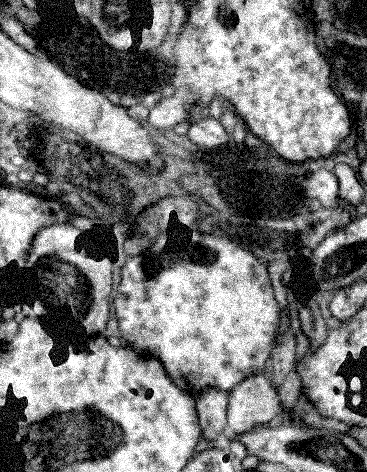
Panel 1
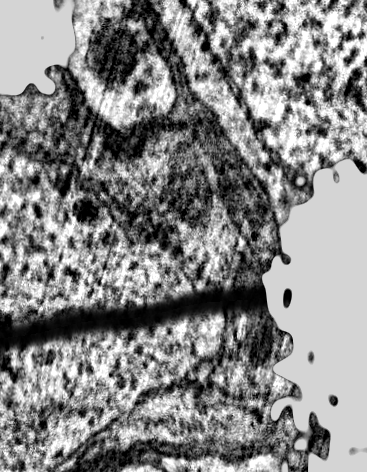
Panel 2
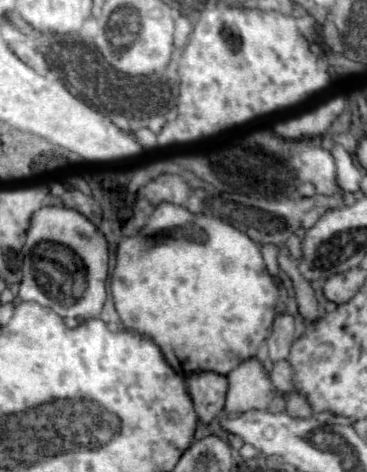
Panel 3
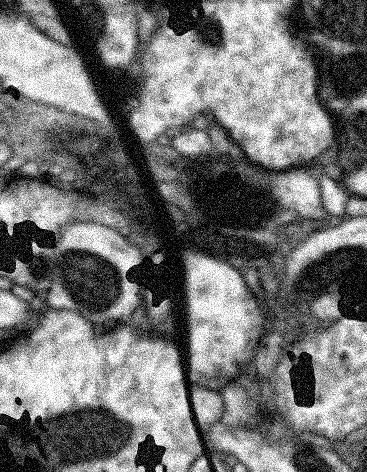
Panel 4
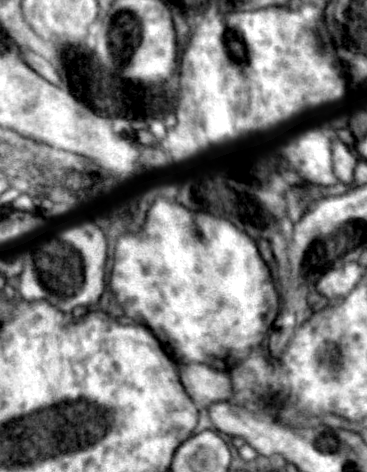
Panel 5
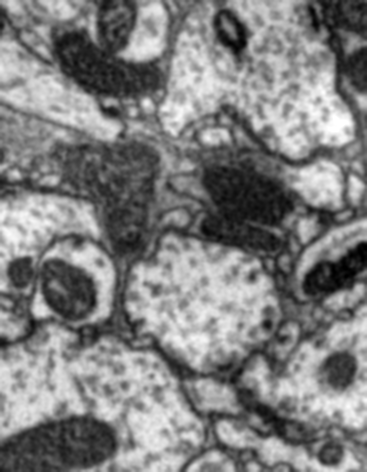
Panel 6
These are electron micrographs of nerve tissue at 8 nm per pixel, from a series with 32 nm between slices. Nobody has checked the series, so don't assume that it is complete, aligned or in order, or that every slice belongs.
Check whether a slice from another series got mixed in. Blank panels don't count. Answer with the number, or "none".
2

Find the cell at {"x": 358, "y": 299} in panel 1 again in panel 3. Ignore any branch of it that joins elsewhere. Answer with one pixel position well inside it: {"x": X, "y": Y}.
{"x": 342, "y": 288}

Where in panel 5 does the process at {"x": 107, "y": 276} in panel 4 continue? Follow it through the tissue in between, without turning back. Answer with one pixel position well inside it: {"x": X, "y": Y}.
{"x": 65, "y": 252}

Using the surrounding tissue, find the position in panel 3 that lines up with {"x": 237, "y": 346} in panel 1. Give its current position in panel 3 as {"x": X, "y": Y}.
{"x": 233, "y": 332}

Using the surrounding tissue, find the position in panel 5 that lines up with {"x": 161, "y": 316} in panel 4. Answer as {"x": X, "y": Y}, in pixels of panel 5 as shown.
{"x": 126, "y": 303}

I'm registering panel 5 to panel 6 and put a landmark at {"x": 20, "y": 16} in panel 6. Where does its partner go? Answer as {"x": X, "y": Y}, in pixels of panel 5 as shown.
{"x": 29, "y": 40}

